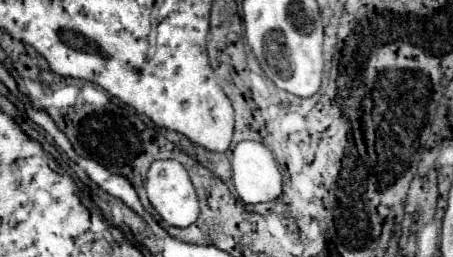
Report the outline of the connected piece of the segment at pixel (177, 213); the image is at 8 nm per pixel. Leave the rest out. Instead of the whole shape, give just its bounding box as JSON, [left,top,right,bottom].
[148,160,198,226]

